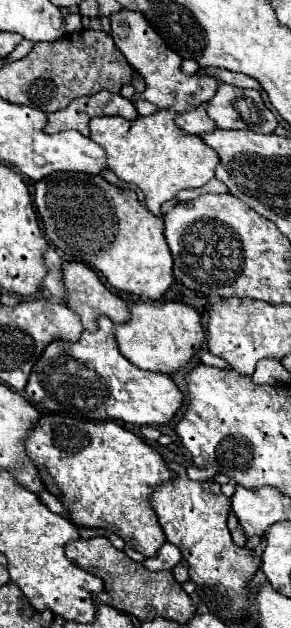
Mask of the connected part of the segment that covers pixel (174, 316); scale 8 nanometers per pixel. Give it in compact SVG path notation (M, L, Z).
M137 303L131 309L131 319L123 325L115 325L115 335L121 353L135 367L167 375L183 369L205 339L199 313L185 303L163 303L163 307L155 303Z

